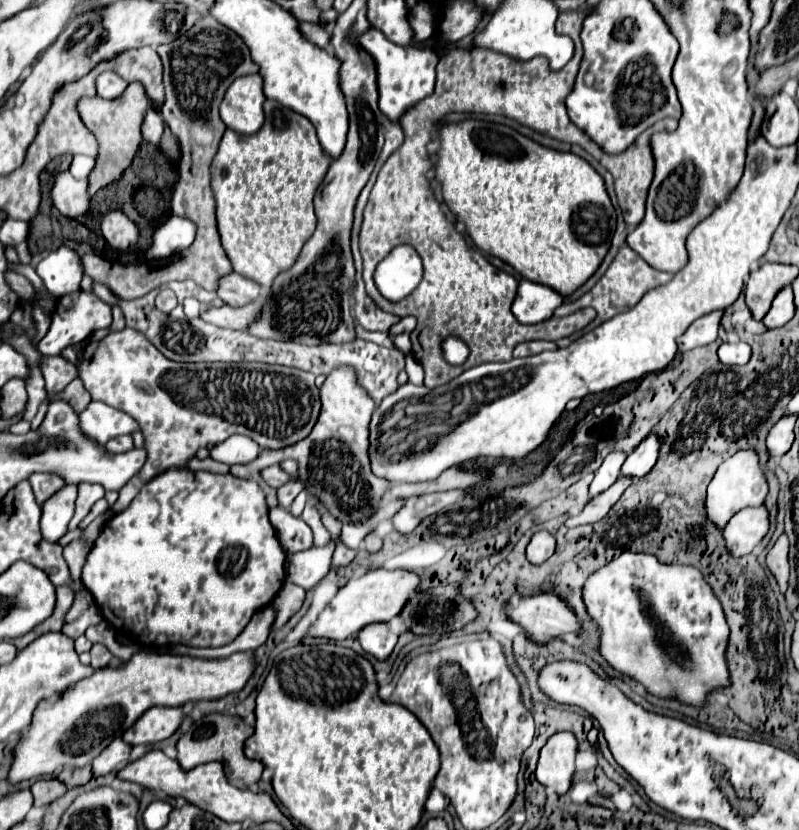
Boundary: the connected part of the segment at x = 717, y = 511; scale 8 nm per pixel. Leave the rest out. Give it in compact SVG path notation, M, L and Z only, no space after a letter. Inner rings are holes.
M753 450L737 452L717 468L713 480L709 482L707 496L705 496L705 518L715 528L723 530L733 514L737 514L741 508L747 506L761 506L765 496L767 496L767 480L759 466L757 454Z

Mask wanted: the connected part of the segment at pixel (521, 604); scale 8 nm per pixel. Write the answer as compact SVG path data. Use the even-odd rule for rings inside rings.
M533 594L533 596L521 596L515 604L509 602L505 606L505 614L509 616L509 620L513 620L517 626L521 626L527 634L527 638L533 644L545 646L553 640L559 640L563 634L579 634L581 632L581 622L575 616L573 608L567 604L567 600L563 600L557 594Z

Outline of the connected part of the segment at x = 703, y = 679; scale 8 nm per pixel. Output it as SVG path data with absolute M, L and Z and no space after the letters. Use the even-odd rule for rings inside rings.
M623 552L623 556L611 560L611 564L589 576L583 588L583 600L587 604L587 612L603 630L603 658L619 672L631 674L635 680L639 680L651 694L679 698L685 704L701 706L711 690L729 684L725 662L725 646L729 638L727 620L721 602L715 598L697 568L679 564L667 566L651 554Z

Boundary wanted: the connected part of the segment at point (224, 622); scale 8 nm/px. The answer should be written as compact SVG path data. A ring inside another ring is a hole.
M171 468L171 472L163 472L159 474L159 478L147 482L141 492L135 496L135 500L129 504L129 508L125 512L115 514L103 528L103 532L99 534L99 538L95 540L87 562L83 566L83 584L85 588L93 594L101 616L105 618L105 622L109 622L113 628L117 628L119 632L125 630L129 632L139 644L143 646L151 646L151 648L159 648L159 646L169 646L169 644L185 644L185 646L193 646L193 648L217 648L217 646L225 646L231 644L241 632L243 628L249 624L251 616L261 608L267 606L277 592L281 590L283 582L285 582L285 552L275 536L275 528L269 522L269 508L265 504L265 494L259 488L257 482L253 480L245 480L245 478L237 478L233 474L211 474L211 472L193 472L187 468Z

